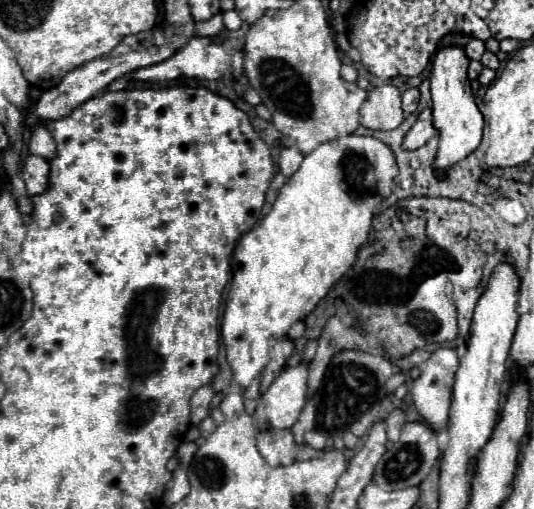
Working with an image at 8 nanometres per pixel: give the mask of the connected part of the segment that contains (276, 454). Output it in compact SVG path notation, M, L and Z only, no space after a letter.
M264 429L258 433L256 439L260 455L266 459L268 465L280 467L280 465L292 465L294 463L294 435L292 431L276 431L276 429Z

